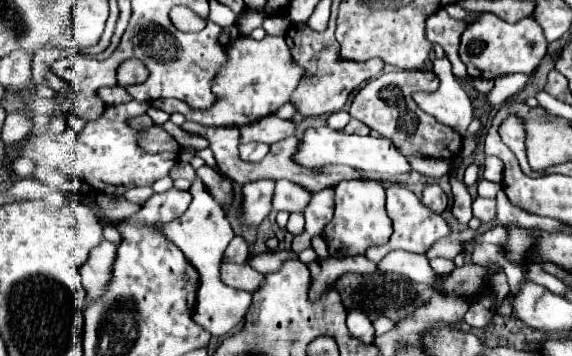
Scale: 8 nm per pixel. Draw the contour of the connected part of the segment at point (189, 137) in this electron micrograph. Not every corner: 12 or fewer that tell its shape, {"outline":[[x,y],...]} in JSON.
{"outline":[[165,122],[163,128],[183,148],[207,148],[205,138],[181,132],[173,122]]}

